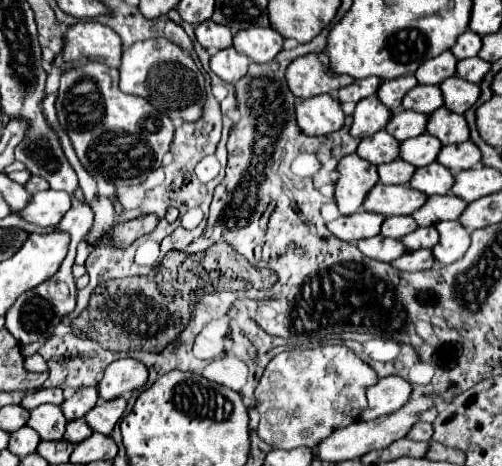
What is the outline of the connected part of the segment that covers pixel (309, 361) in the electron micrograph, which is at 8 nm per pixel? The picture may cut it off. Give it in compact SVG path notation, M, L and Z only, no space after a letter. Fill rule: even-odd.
M329 344L311 350L287 350L277 354L265 368L257 388L255 388L255 408L261 414L261 422L257 426L257 436L269 444L271 448L279 450L293 450L293 448L315 448L321 440L331 436L331 432L353 424L359 418L359 412L367 408L365 388L375 384L379 378L373 368L369 368L353 350L339 344Z

